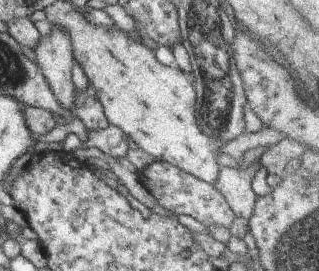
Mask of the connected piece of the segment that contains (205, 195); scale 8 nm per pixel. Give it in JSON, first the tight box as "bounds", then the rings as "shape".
{"bounds":[138,161,235,228],"shape":[[[153,161],[149,166],[143,167],[138,175],[143,187],[154,197],[157,204],[167,208],[171,213],[189,215],[210,228],[216,225],[228,228],[231,225],[235,215],[210,183],[161,161]]]}

